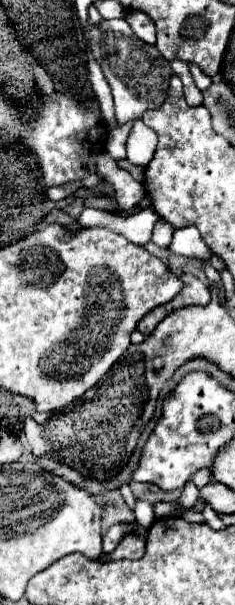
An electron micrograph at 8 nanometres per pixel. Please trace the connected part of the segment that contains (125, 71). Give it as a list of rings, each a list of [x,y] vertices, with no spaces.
[[[102,19],[98,25],[92,25],[88,21],[86,25],[82,25],[82,31],[86,43],[90,45],[90,51],[94,53],[94,59],[102,67],[104,77],[112,89],[118,125],[124,125],[132,119],[140,119],[144,111],[160,107],[164,103],[172,69],[170,61],[166,61],[154,45],[148,45],[138,39],[124,19]]]

